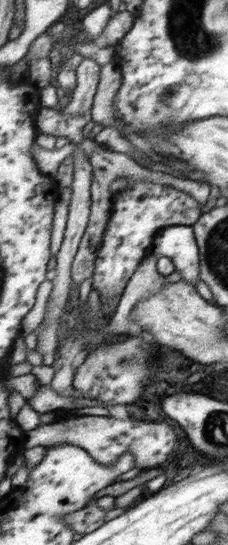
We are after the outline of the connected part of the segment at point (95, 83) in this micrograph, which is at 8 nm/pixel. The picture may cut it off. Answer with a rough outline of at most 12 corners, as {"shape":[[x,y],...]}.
{"shape":[[83,59],[65,116],[91,112],[102,66]]}

